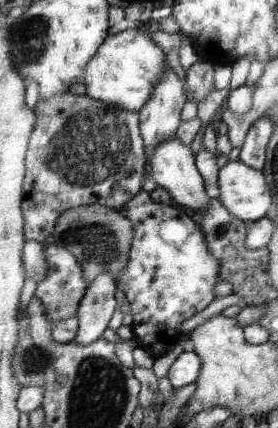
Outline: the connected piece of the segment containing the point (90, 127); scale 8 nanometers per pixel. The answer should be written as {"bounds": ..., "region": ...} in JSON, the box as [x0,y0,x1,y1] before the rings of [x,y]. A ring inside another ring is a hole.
{"bounds":[27,94,147,243],"region":[[[57,94],[35,106],[38,124],[31,133],[27,164],[27,239],[43,243],[67,209],[103,205],[119,210],[135,197],[147,171],[141,113],[86,95]]]}

